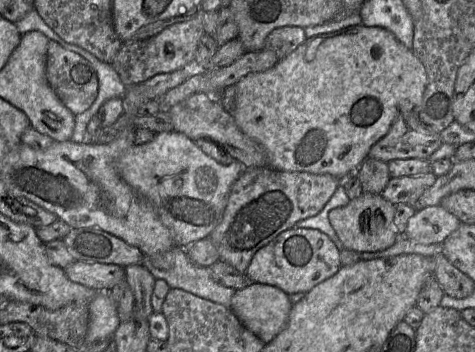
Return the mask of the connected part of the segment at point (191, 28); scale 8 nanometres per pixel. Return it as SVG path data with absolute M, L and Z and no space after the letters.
M202 16L175 23L151 38L124 42L112 65L122 83L127 87L142 83L157 74L170 73L186 66L194 66L199 41L204 33Z

